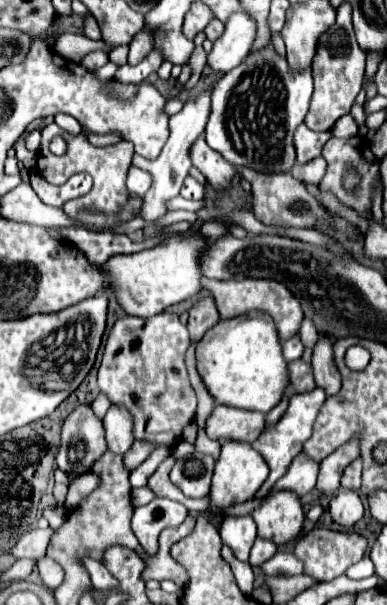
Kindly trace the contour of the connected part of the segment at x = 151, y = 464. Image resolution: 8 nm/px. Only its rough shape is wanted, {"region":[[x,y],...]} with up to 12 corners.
{"region":[[167,448],[155,449],[130,473],[132,488],[147,485],[148,478],[169,456]]}

